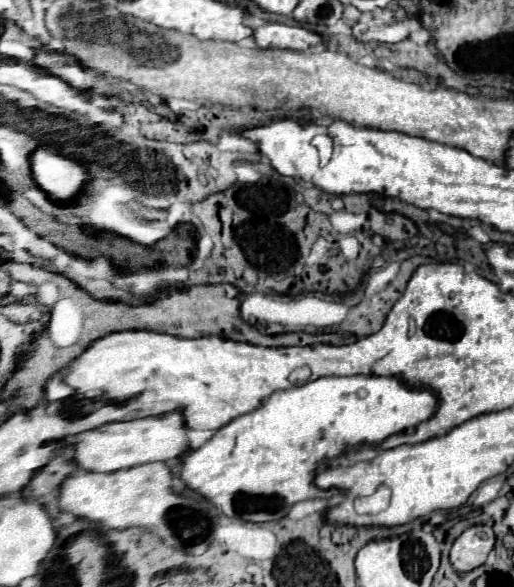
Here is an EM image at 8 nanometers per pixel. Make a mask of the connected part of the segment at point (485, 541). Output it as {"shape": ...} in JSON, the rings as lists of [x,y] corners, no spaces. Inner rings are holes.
{"shape":[[[489,525],[465,529],[451,547],[451,563],[457,571],[473,571],[485,563],[495,545],[495,533]]]}

